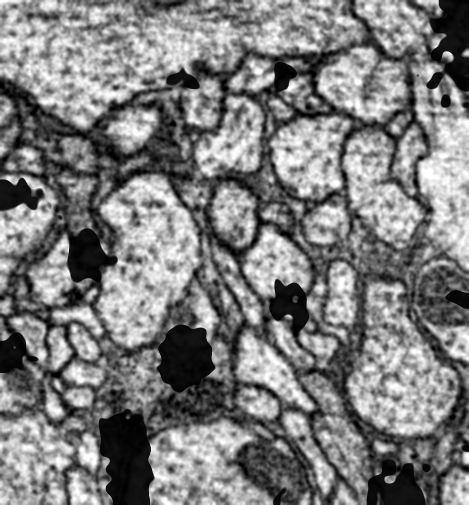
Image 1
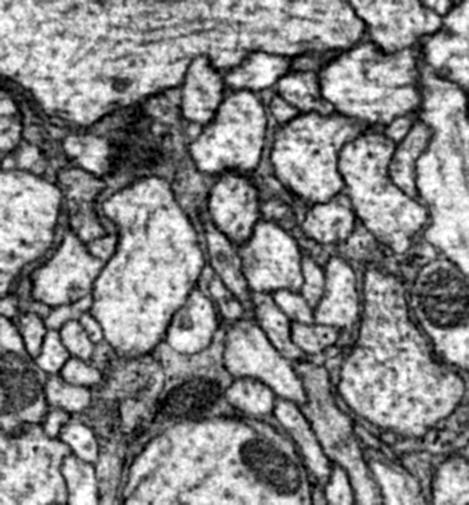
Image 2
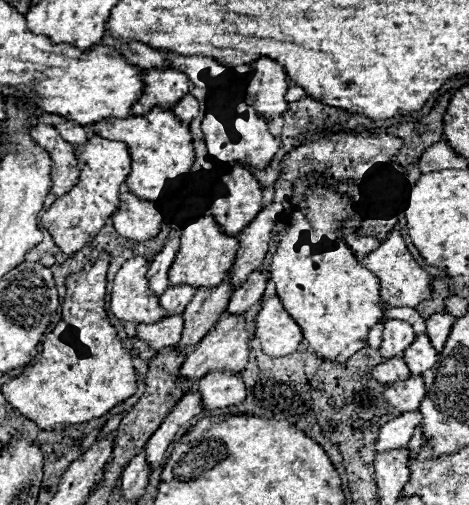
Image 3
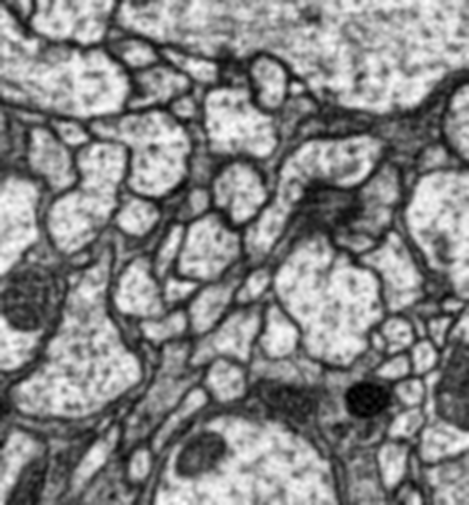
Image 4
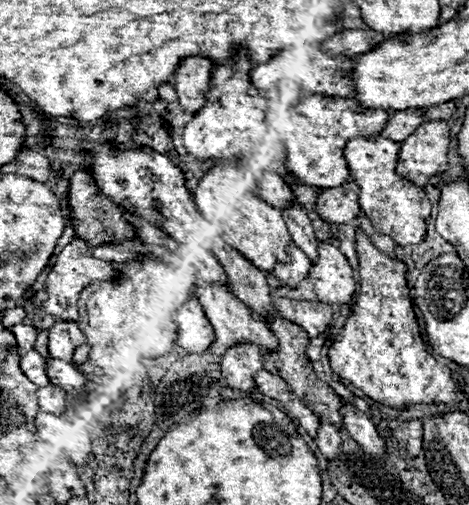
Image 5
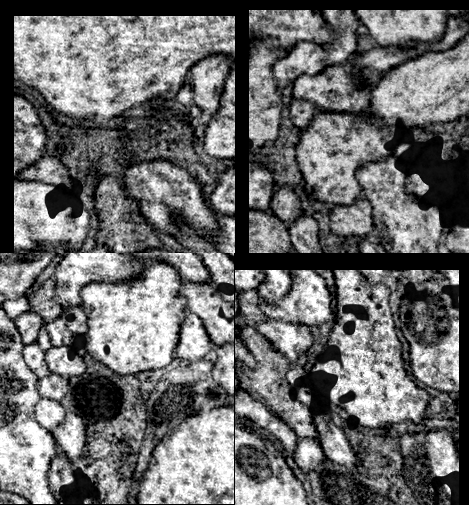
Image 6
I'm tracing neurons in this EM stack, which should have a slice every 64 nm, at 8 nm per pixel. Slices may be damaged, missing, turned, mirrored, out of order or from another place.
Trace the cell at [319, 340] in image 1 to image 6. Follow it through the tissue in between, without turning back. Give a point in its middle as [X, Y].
[292, 340]

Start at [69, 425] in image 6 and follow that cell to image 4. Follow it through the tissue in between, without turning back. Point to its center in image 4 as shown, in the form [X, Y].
[391, 459]

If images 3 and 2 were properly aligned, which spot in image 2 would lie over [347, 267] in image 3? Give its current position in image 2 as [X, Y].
[121, 267]

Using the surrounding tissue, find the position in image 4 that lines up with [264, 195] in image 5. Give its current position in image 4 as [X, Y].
[207, 205]

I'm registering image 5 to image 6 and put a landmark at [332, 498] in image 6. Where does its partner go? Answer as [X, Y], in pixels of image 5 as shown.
[348, 472]

